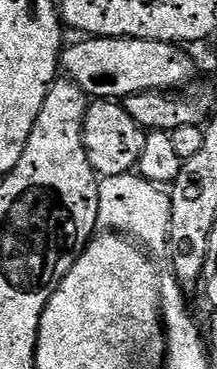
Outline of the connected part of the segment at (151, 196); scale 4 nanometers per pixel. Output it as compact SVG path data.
M140 174L107 176L98 183L99 214L98 225L106 233L120 234L136 242L146 253L164 253L169 243L171 202L164 187L152 184Z

